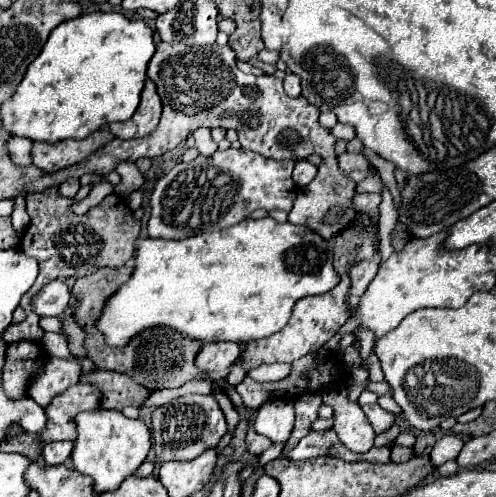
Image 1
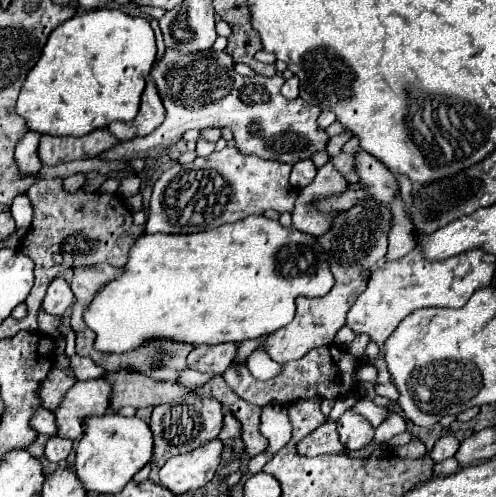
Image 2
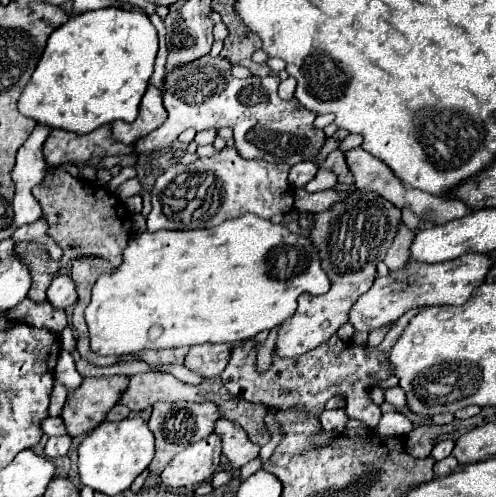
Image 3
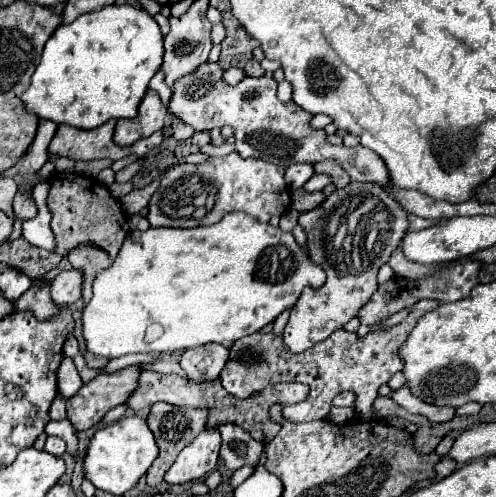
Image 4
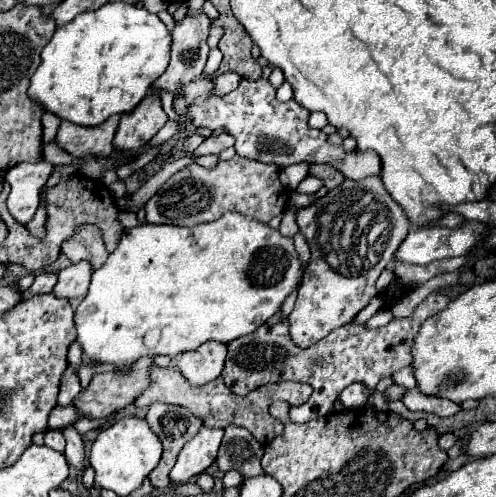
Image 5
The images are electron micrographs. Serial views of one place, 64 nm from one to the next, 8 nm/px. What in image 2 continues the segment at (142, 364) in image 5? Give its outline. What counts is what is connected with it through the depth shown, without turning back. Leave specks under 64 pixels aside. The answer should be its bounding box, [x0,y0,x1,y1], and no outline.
[54,380,112,440]

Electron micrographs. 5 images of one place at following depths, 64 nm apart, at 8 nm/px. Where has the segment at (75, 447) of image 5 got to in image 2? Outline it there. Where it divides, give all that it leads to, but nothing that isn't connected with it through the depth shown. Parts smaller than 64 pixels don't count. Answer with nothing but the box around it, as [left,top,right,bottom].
[30,408,56,436]

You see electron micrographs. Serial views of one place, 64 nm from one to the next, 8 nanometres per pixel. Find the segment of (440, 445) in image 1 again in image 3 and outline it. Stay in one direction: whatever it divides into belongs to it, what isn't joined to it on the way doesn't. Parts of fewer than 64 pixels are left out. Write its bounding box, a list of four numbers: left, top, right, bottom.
[432,440,454,460]

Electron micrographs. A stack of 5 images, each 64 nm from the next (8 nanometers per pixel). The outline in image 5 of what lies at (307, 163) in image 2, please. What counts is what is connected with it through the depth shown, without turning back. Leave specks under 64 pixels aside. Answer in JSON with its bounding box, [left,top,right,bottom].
[280,164,308,190]

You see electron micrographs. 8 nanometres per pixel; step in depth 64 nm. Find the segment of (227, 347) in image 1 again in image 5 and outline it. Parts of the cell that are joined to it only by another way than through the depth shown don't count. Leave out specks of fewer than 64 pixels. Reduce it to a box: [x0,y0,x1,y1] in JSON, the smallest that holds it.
[178,342,226,386]

